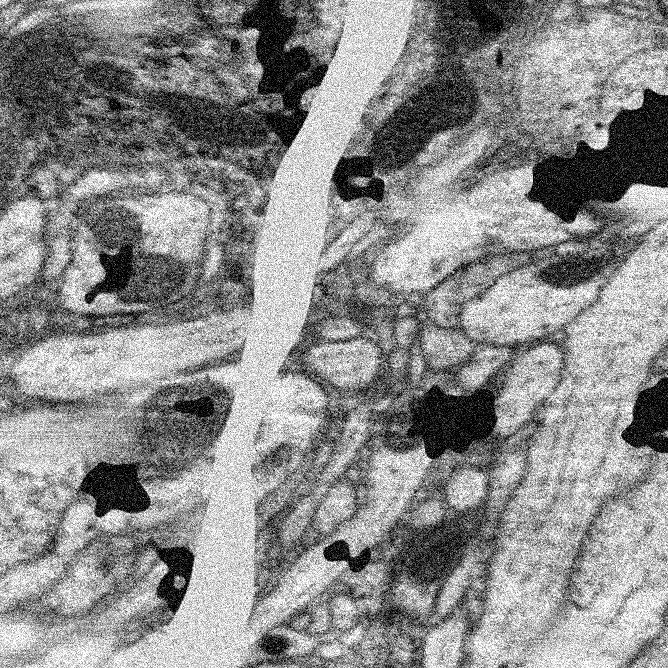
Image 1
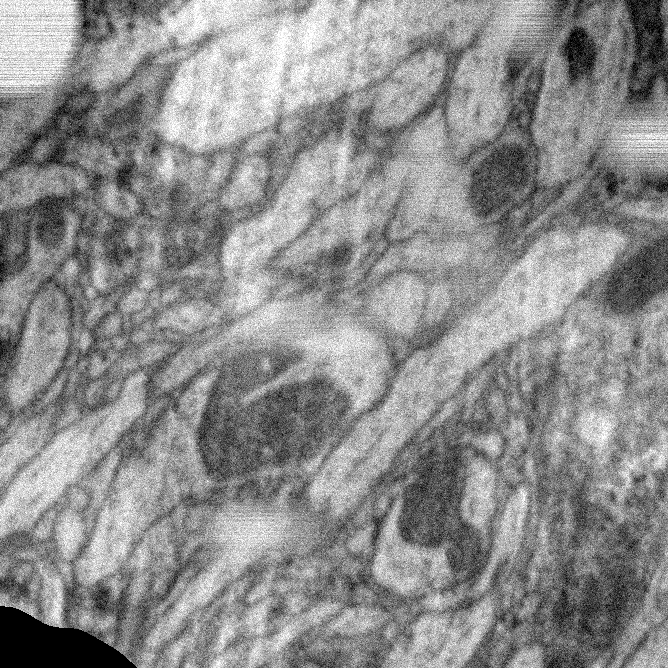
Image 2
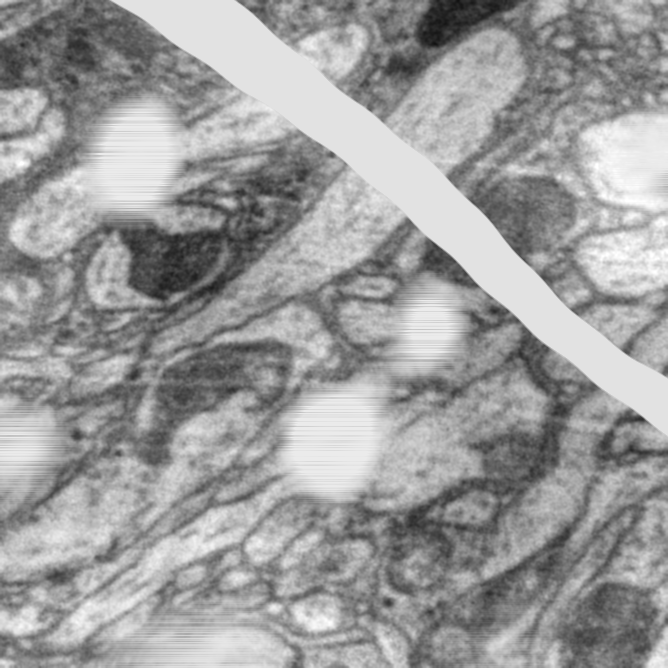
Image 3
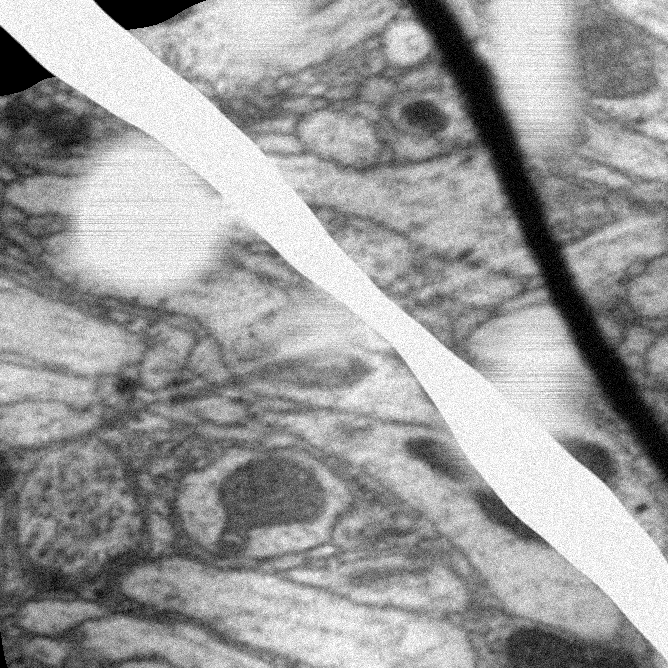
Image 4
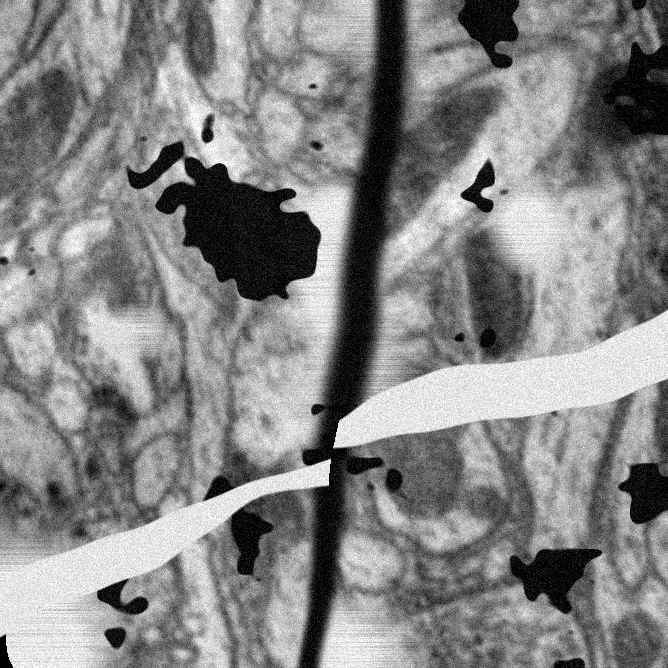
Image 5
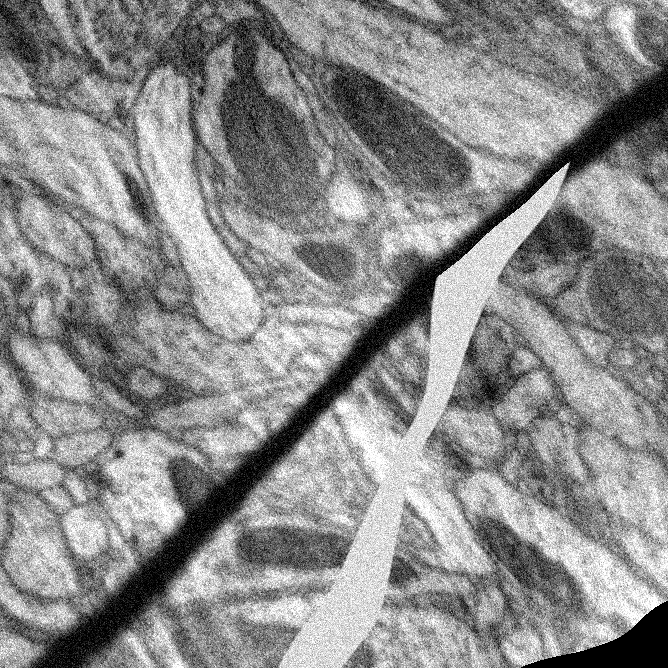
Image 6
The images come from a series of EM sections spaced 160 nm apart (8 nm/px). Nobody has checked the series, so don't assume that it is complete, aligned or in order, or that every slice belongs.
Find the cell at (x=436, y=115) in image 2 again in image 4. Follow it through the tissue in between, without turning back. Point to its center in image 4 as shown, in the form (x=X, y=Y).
(x=631, y=350)

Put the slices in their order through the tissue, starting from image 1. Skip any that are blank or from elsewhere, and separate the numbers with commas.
1, 2, 3, 4, 5, 6

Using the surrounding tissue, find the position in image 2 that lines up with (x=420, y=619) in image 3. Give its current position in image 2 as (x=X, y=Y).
(x=123, y=171)

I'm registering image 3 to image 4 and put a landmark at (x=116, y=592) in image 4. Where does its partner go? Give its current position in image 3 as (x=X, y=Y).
(x=19, y=210)

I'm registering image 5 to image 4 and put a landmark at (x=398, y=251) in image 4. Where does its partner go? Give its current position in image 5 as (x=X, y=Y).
(x=259, y=369)

